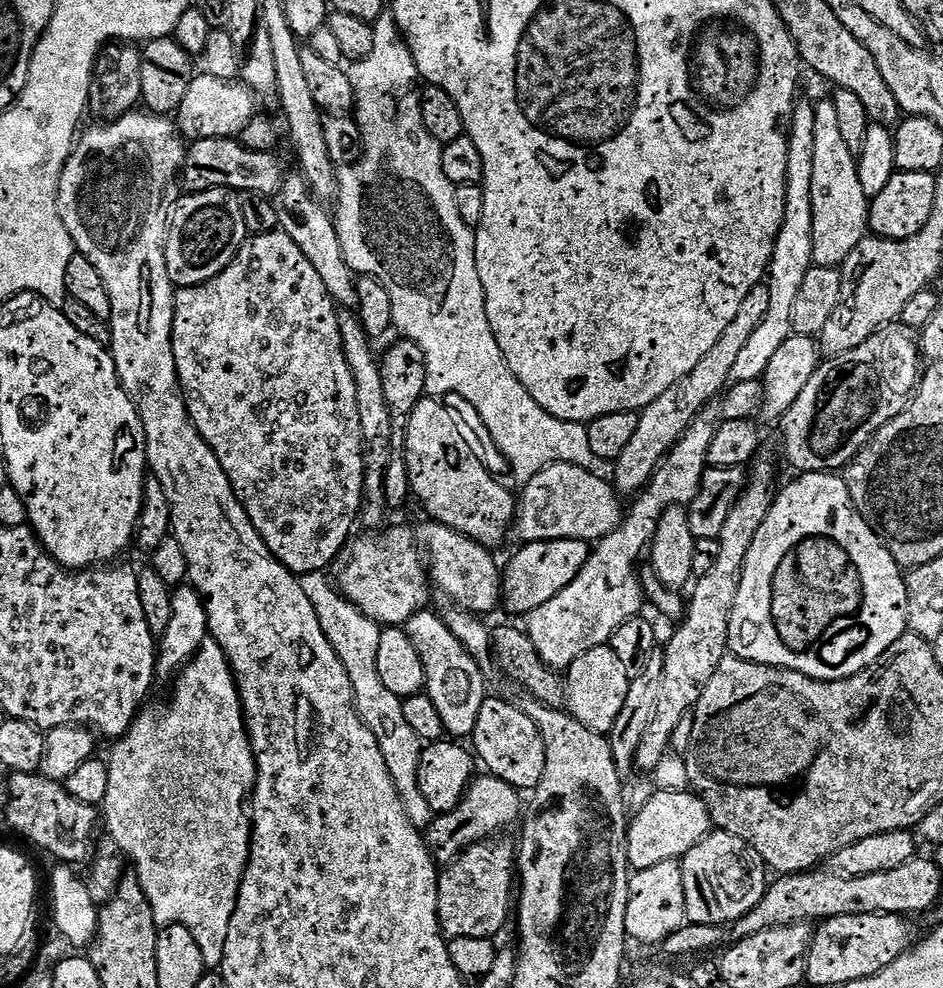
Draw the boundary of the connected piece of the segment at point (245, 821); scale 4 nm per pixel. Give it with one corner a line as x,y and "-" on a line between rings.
206,639
191,660
180,669
175,677
176,685
172,688
172,697
165,708
145,707
132,721
123,736
115,741
112,753
106,756
110,782
106,789
106,798
102,805
102,824
108,827
107,835
121,847
125,857
134,867
134,875
140,879
142,890
152,907
157,929
171,924
186,926
190,934
194,934
194,942
198,942
198,950
202,950
205,969
219,969
222,954
226,954
226,934
230,934
230,918
236,909
236,899
240,893
240,883
248,865
248,855
252,845
252,822
246,805
256,787
256,759
252,753
252,743
248,737
248,727
244,725
244,707
240,701
240,692
236,689
236,679
232,676
232,668
228,664
222,646
214,639

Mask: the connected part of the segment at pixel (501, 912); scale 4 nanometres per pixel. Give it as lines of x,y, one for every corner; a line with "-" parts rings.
489,838
478,842
474,846
470,846
466,851
460,853
451,864
447,865
439,873
440,881
438,882
438,918
440,919
440,930
444,933
448,940
453,940
454,938
486,938
487,940
492,940
496,938
496,935
504,928
504,923
509,923
510,913
514,908
514,873
518,868
518,848
515,843
512,844
508,840
500,840
504,838

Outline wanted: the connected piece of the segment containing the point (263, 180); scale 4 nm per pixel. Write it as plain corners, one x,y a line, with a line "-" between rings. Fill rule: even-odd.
236,138
193,140
187,145
184,153
182,184
188,192
230,188
237,194
257,192
259,196
272,198
282,183
282,171
280,172
280,164
276,158
271,152
250,150

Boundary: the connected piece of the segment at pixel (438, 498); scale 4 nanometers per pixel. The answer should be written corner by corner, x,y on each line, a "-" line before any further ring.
436,398
420,400
418,406
414,406
414,414
410,414
408,423
403,429
402,440
403,436
402,455
408,467
412,496
420,499
421,506
432,515
429,517
437,524
444,524
447,528
461,532
463,536
469,536
471,540
476,540
489,550
496,550
503,542
504,535
513,527
518,511
517,497
511,496
503,488
504,484
482,466
470,446
466,446
459,426
454,424
454,419
443,402

